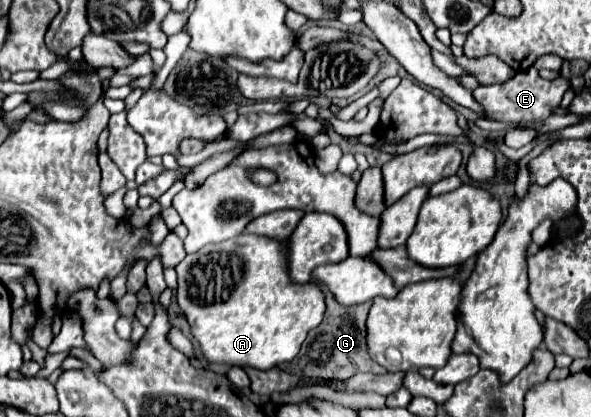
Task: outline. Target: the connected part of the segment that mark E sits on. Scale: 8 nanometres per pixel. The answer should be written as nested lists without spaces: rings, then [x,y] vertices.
[[[531,67],[527,71],[519,71],[511,81],[503,85],[479,85],[473,91],[475,101],[483,105],[489,117],[497,121],[541,121],[551,115],[551,109],[559,107],[563,93],[567,91],[569,81],[565,77],[557,77],[553,81],[545,81],[537,75],[537,69]]]

